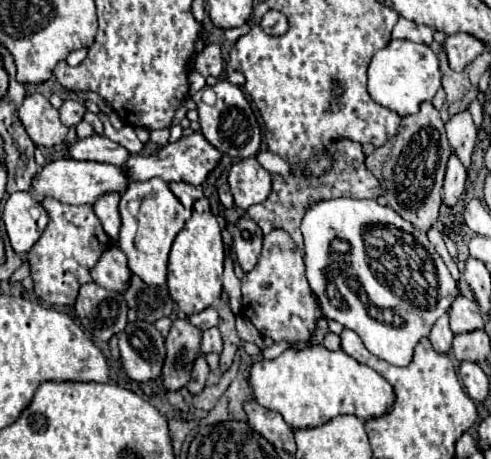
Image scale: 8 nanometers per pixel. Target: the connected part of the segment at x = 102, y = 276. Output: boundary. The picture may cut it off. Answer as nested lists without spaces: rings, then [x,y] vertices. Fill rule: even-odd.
[[[119,247],[107,249],[107,253],[103,253],[95,269],[91,269],[91,277],[97,285],[123,293],[131,281],[131,271],[125,253]]]

